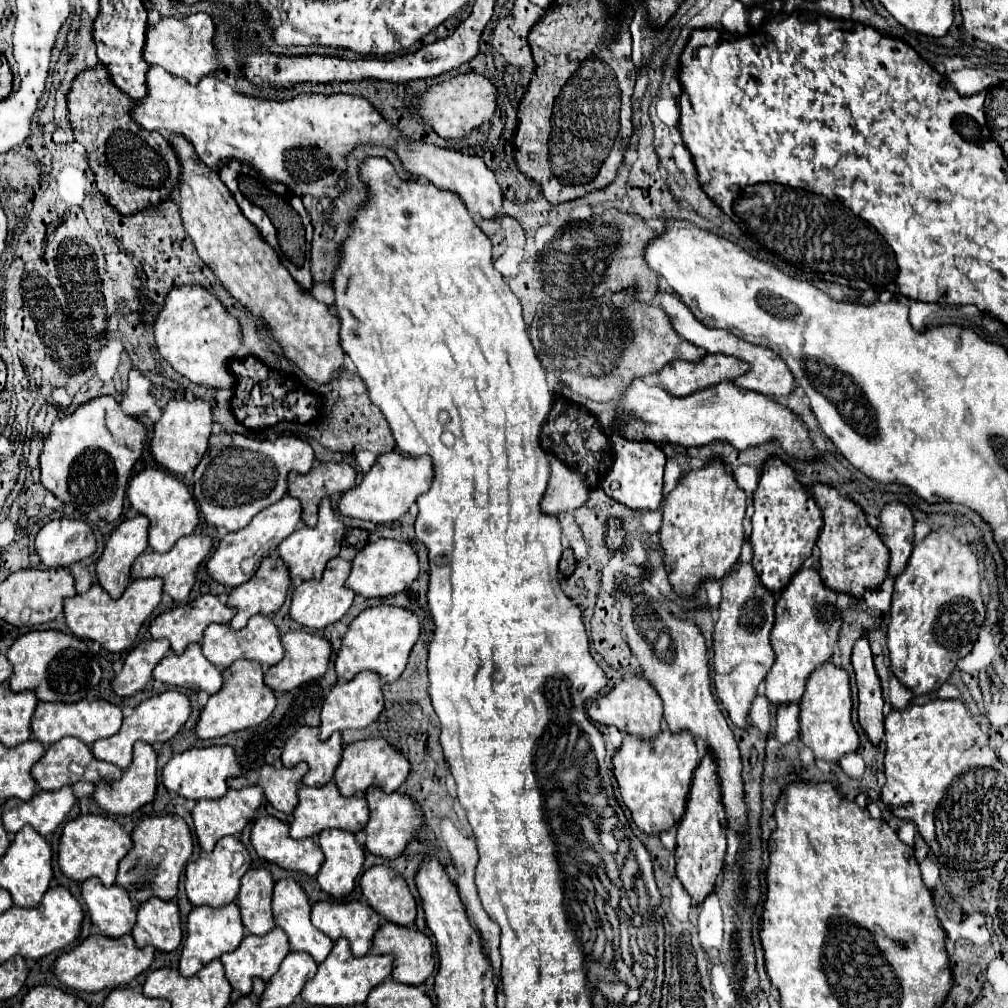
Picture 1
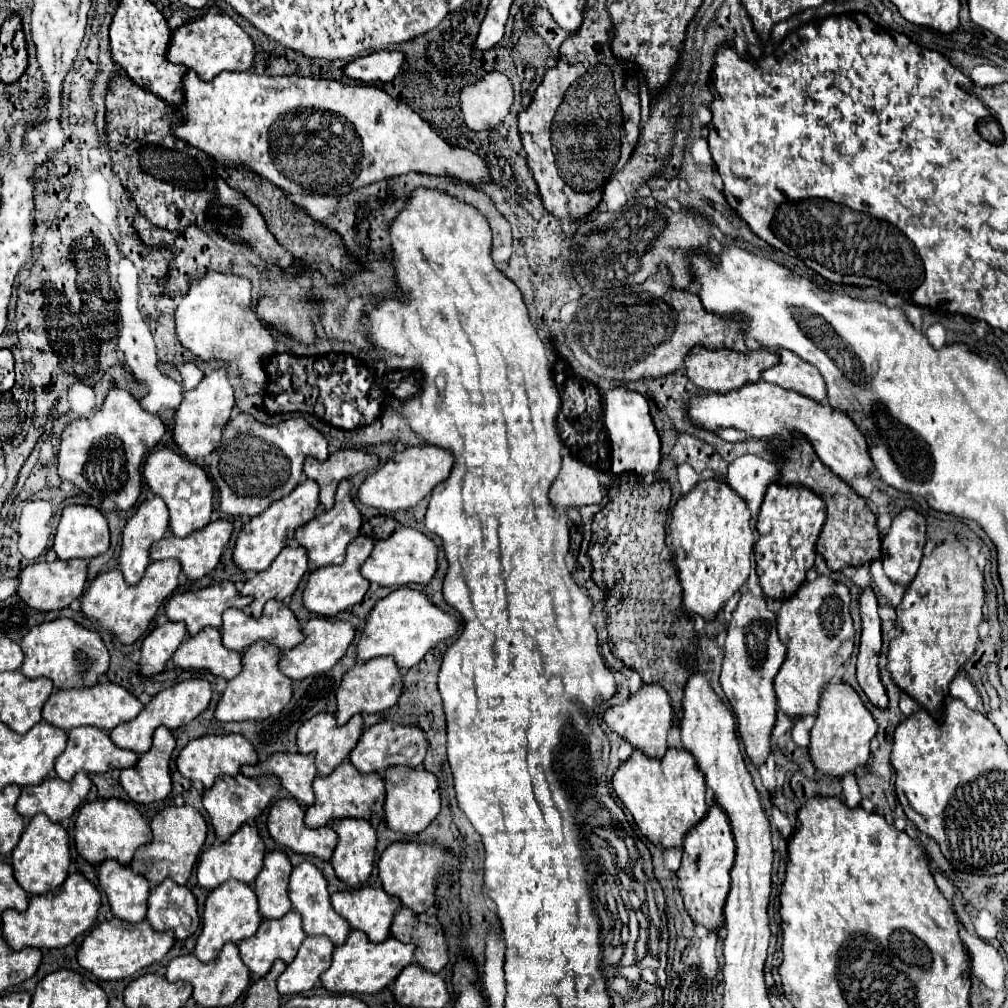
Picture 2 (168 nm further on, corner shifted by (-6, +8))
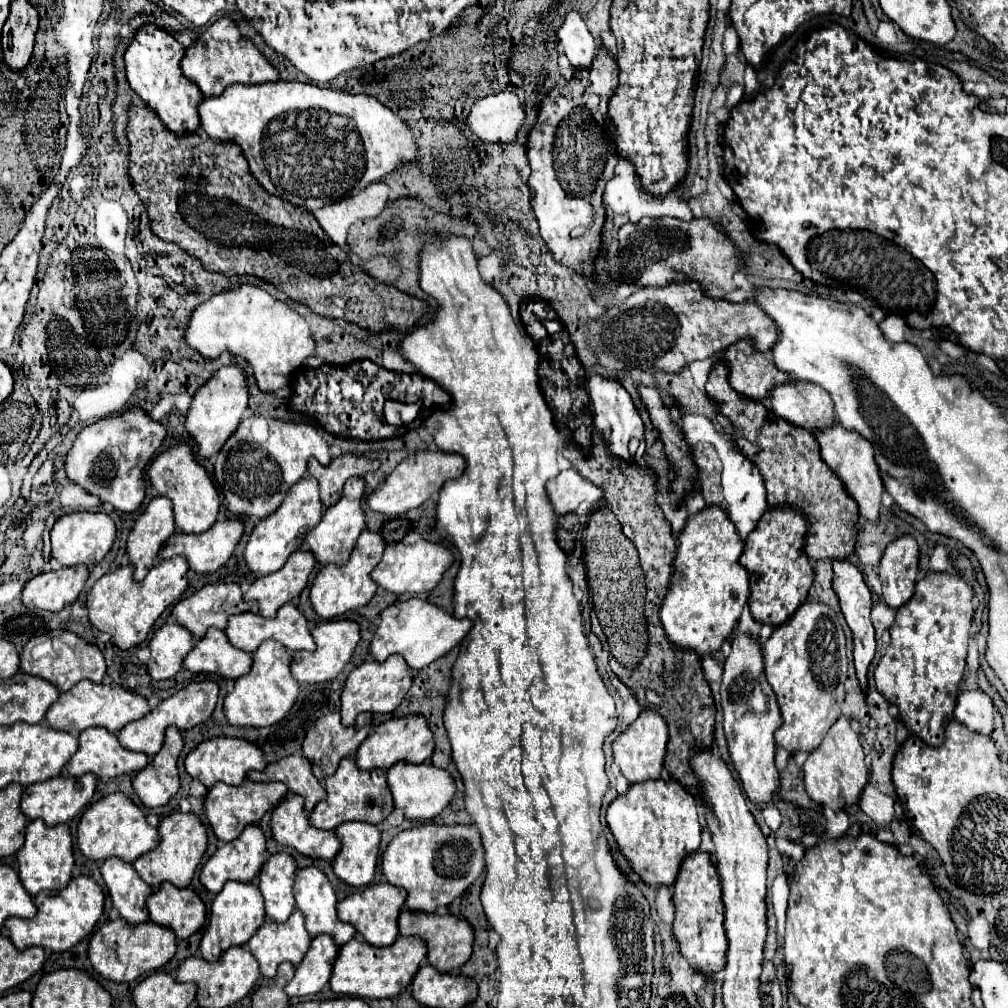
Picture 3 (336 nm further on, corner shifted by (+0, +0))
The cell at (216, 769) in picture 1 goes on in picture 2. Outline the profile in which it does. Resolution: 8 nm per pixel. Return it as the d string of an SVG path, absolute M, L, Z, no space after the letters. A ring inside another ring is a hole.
M227 734L227 736L203 736L197 740L191 740L177 756L175 760L177 770L189 778L189 780L199 780L205 788L211 788L215 778L227 774L227 776L237 776L239 768L243 764L257 764L257 754L249 740L245 740L239 734Z

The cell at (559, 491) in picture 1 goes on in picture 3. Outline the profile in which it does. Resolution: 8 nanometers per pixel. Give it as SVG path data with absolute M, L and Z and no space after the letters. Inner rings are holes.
M567 468L567 470L561 470L557 478L547 482L547 494L551 498L555 512L561 516L561 514L575 512L575 508L581 502L589 502L589 504L599 502L603 496L603 490L591 484L589 480L585 480L577 470Z

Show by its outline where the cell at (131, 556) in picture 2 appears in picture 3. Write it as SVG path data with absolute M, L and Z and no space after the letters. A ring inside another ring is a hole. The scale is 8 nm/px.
M157 496L147 504L127 540L127 554L135 566L135 580L147 576L155 564L159 548L171 534L175 534L173 504L165 496Z

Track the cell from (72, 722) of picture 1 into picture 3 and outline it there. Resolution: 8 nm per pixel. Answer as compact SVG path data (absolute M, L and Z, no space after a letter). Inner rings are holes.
M83 680L75 684L75 688L63 692L55 704L51 704L47 712L47 722L49 726L57 730L67 730L67 732L81 732L91 726L103 726L109 728L111 732L121 730L125 724L143 718L149 712L149 702L141 694L135 694L133 690L127 690L119 684L95 684L91 680Z

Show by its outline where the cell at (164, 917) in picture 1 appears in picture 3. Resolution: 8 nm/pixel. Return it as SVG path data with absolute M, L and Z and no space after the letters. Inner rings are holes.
M163 882L149 898L147 908L151 922L169 926L177 938L189 938L205 924L207 910L203 900L189 888L177 888Z

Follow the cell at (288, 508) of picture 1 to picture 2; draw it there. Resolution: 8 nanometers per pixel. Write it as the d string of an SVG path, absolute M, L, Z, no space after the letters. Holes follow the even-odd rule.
M303 480L289 496L277 500L271 508L267 508L261 516L251 518L239 532L237 544L233 550L233 562L243 572L261 572L269 568L269 564L277 558L277 554L293 540L293 532L297 526L309 522L315 516L315 508L319 506L319 488L313 480Z

